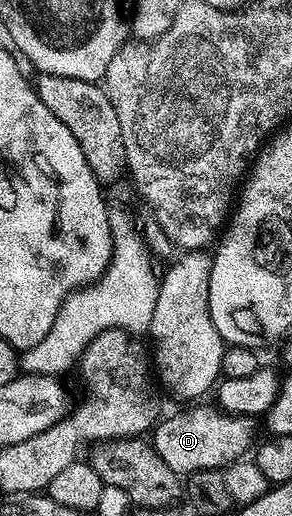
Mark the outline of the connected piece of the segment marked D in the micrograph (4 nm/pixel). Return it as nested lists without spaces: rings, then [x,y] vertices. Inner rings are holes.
[[[196,404],[193,410],[172,414],[156,423],[150,434],[150,443],[176,474],[187,476],[195,470],[218,470],[245,457],[253,449],[252,437],[256,434],[256,422],[251,418],[237,418],[219,409]]]

